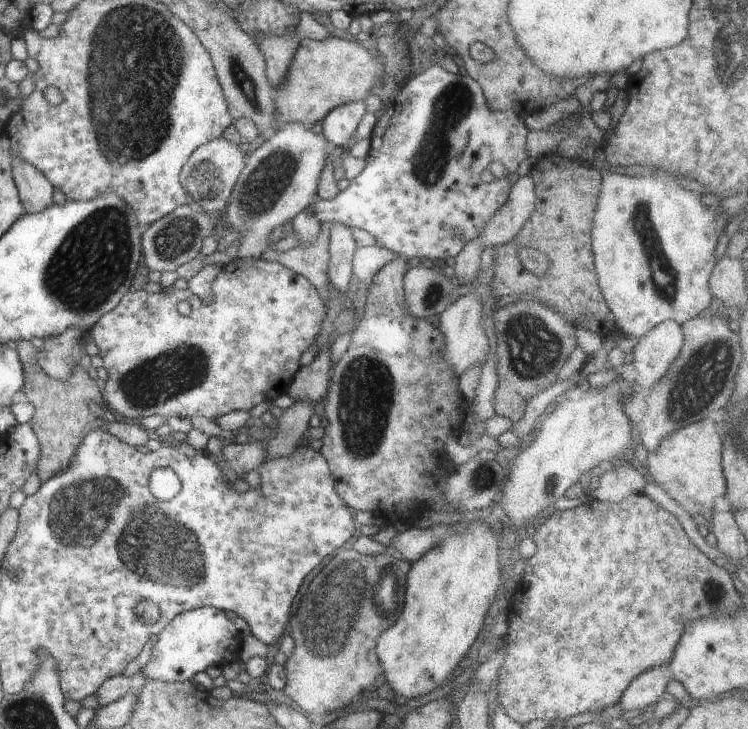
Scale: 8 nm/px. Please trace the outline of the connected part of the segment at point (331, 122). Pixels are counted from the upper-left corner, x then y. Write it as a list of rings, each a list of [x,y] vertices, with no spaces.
[[[363,100],[333,108],[322,120],[323,136],[332,147],[338,150],[343,148],[354,135],[366,112]]]

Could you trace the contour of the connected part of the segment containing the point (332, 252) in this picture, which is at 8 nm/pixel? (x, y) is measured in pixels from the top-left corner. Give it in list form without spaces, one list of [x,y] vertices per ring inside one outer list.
[[[332,223],[329,232],[327,275],[338,290],[347,291],[353,274],[352,258],[357,247],[347,226],[342,223]]]

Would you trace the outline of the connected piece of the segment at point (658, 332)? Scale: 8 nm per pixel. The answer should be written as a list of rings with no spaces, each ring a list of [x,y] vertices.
[[[664,321],[637,337],[632,364],[637,372],[634,400],[645,400],[649,390],[668,372],[683,345],[682,327]]]

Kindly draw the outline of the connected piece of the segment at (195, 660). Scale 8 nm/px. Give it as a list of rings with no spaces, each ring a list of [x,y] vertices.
[[[214,607],[195,608],[175,616],[157,634],[150,661],[141,671],[146,680],[192,682],[193,676],[204,672],[208,666],[224,667],[228,663],[240,661],[241,645],[242,635],[224,611]]]

